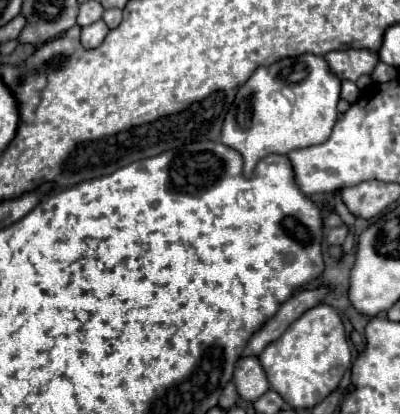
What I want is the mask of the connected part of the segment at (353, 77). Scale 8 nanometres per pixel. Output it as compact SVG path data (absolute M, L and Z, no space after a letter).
M369 49L331 51L325 55L325 59L339 79L349 79L349 81L357 81L361 75L371 73L379 63L377 51Z

